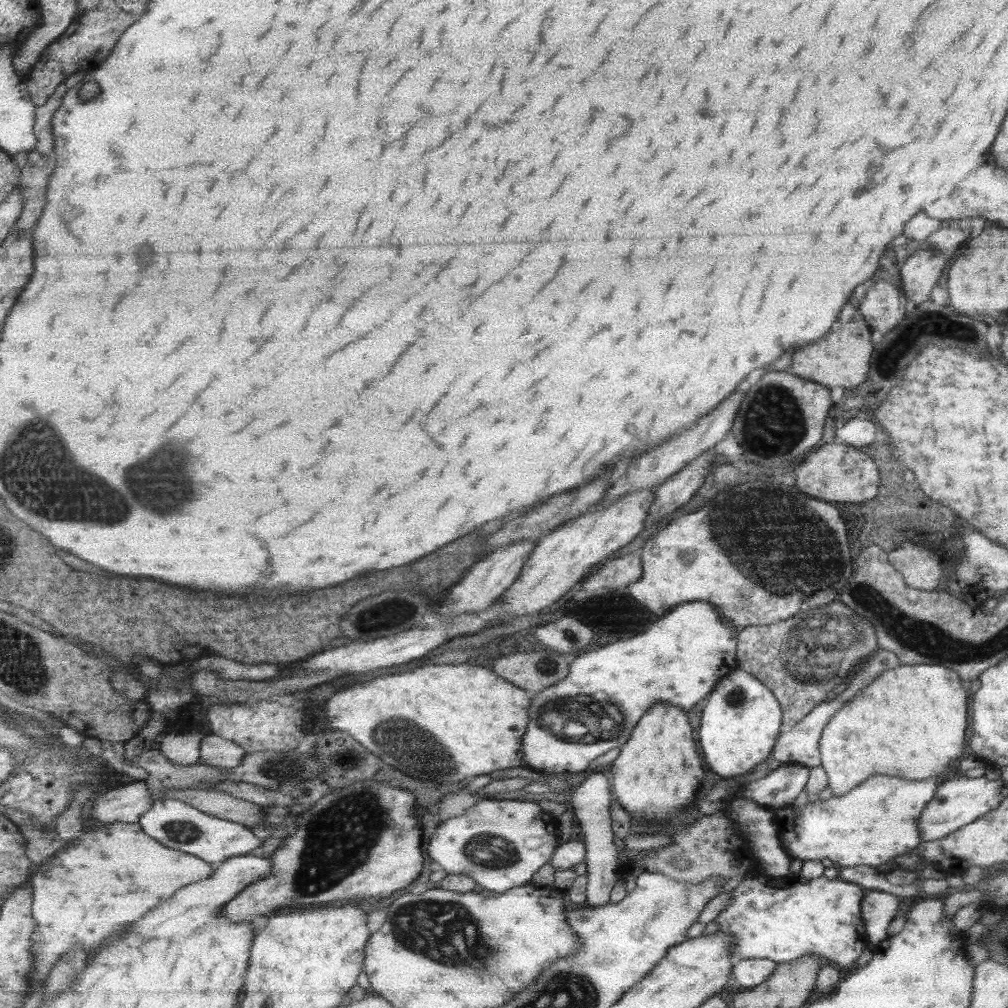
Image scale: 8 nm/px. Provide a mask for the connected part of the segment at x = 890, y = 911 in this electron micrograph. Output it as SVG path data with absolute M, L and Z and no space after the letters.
M879 890L865 891L861 897L860 915L869 946L886 939L890 920L898 913L899 899L891 893Z

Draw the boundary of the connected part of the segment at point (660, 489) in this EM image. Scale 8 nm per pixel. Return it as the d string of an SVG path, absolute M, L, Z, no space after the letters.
M714 448L702 452L699 458L692 460L681 472L656 487L656 500L652 504L649 520L663 520L687 504L701 488L701 482L717 455L721 453L716 454Z

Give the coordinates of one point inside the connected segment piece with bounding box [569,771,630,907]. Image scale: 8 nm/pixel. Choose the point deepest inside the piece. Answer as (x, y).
(591, 802)

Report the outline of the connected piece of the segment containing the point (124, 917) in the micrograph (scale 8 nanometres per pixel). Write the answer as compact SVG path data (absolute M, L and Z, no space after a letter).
M114 822L106 826L103 823L94 830L83 833L75 839L69 848L57 851L45 863L40 863L33 879L30 880L34 905L33 914L36 917L37 928L34 940L33 966L30 974L32 990L39 990L43 980L55 968L63 954L71 948L82 946L87 954L95 952L109 938L117 938L123 934L123 928L131 928L133 922L143 918L147 912L157 908L161 902L175 896L183 886L200 882L213 876L215 867L209 866L205 859L185 851L169 848L159 844L159 841L149 836L139 823Z

